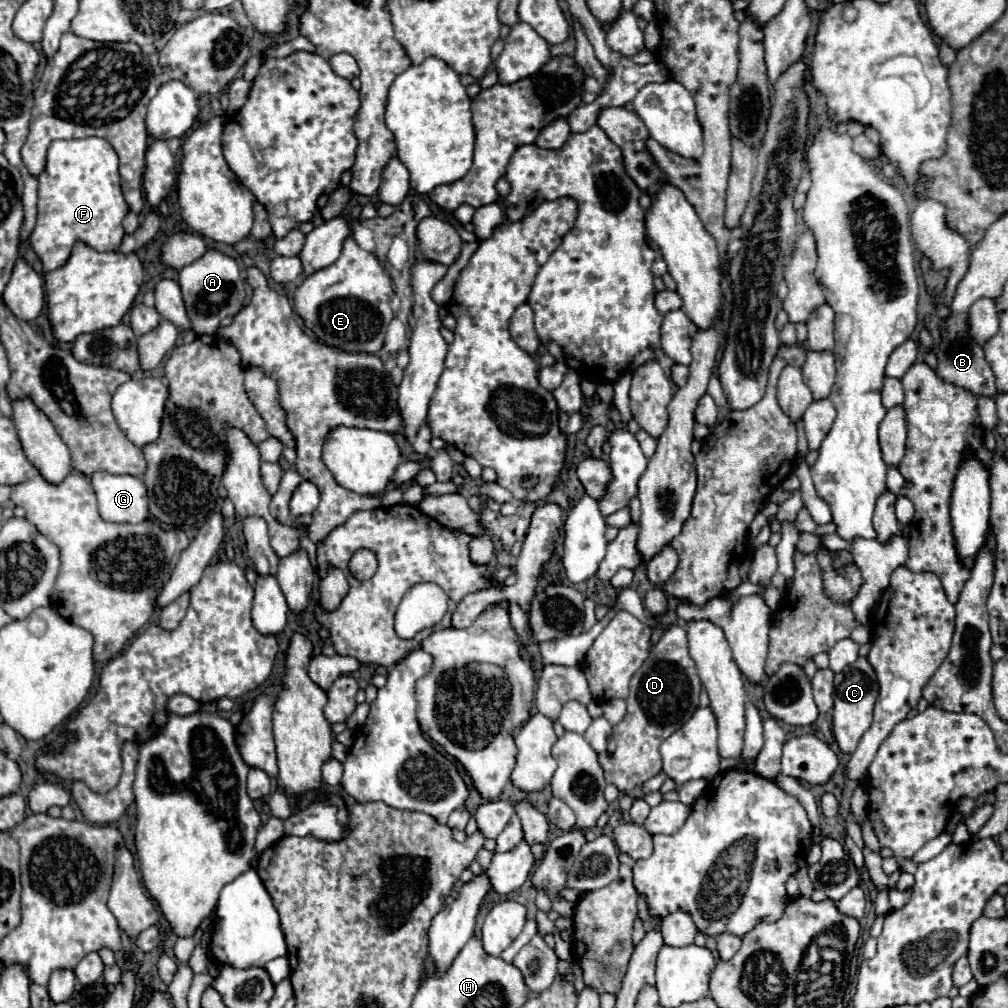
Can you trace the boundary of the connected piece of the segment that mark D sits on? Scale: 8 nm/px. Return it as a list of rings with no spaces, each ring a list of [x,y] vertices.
[[[674,624],[664,632],[648,660],[634,674],[630,682],[630,696],[626,698],[628,714],[620,724],[614,726],[604,756],[598,756],[608,784],[614,784],[620,792],[626,794],[662,770],[660,744],[672,732],[684,726],[684,722],[688,722],[688,718],[694,714],[698,708],[700,686],[702,682],[688,654],[686,630]]]

